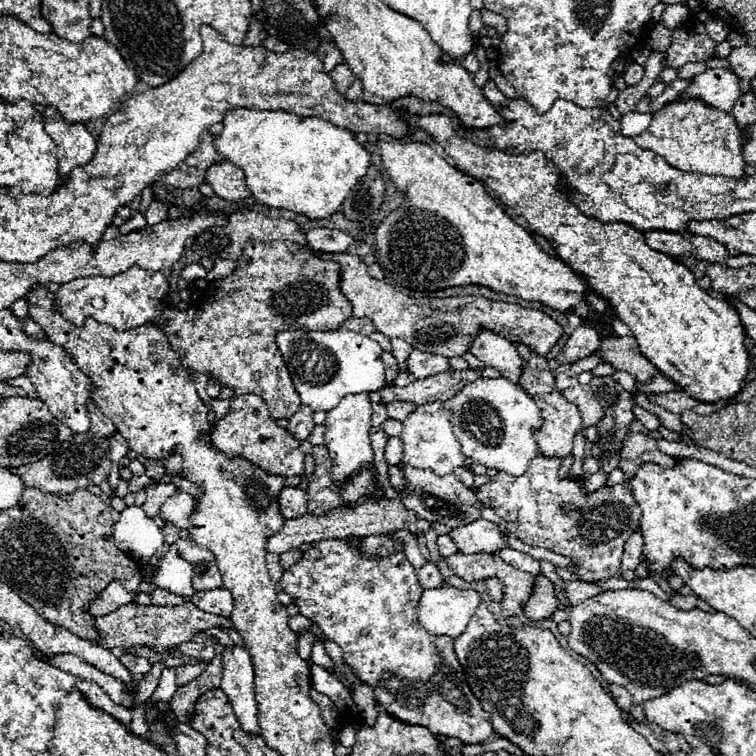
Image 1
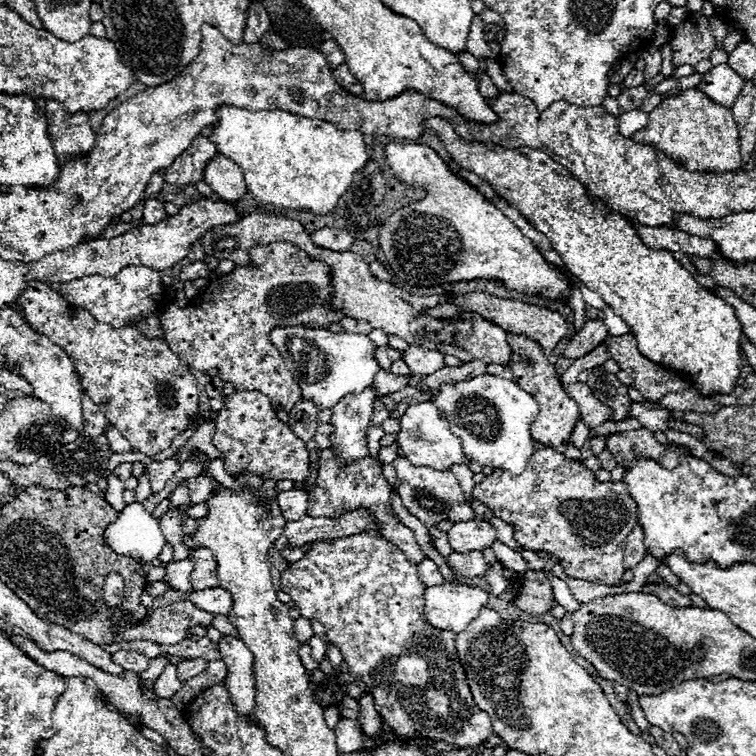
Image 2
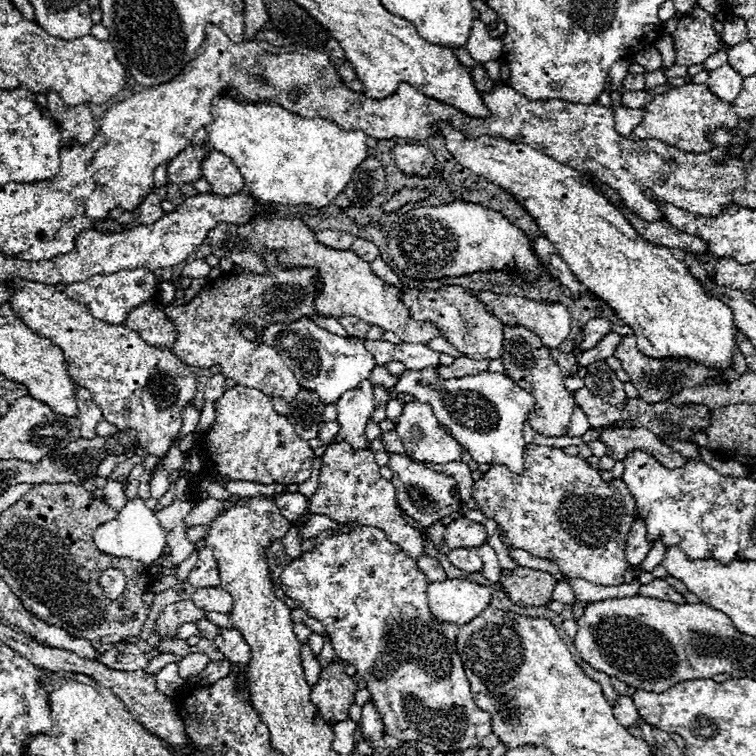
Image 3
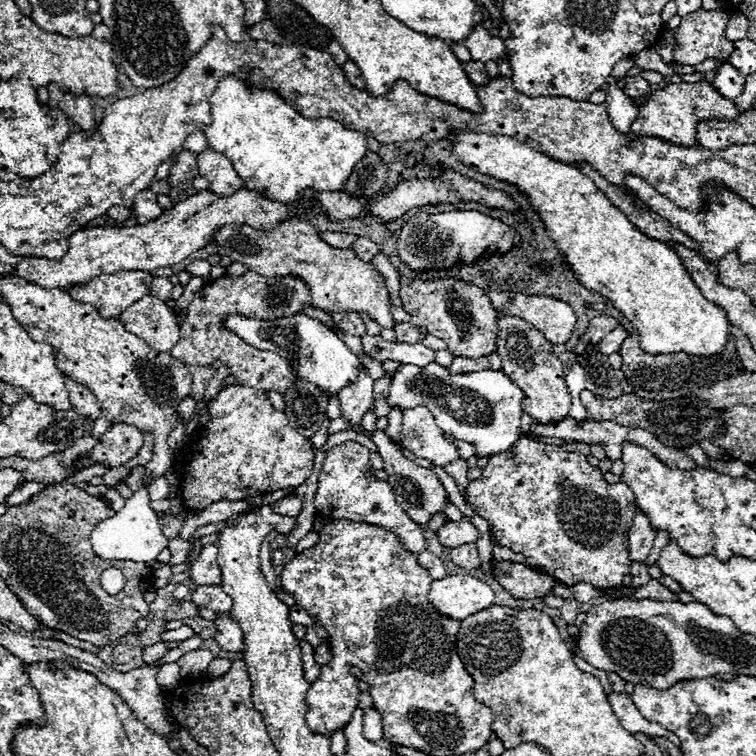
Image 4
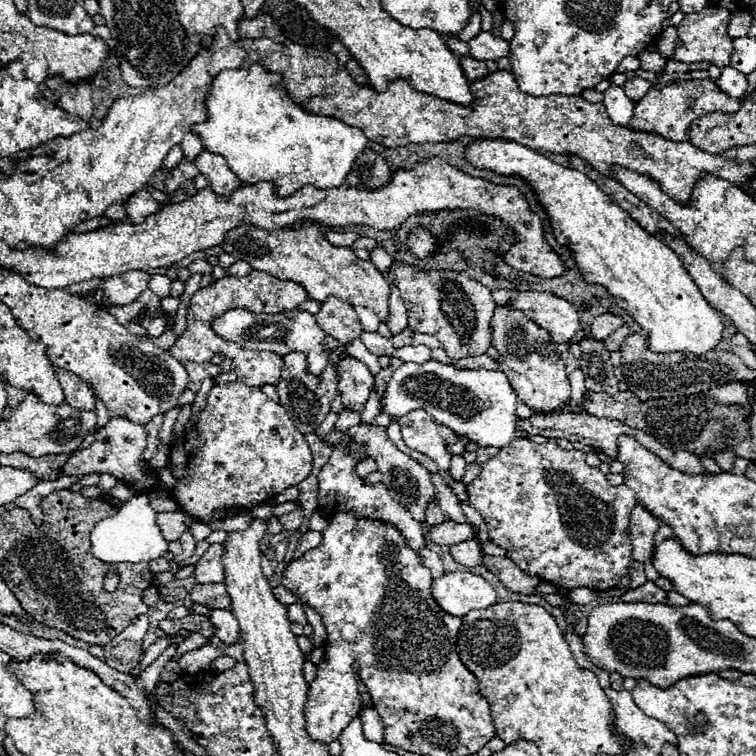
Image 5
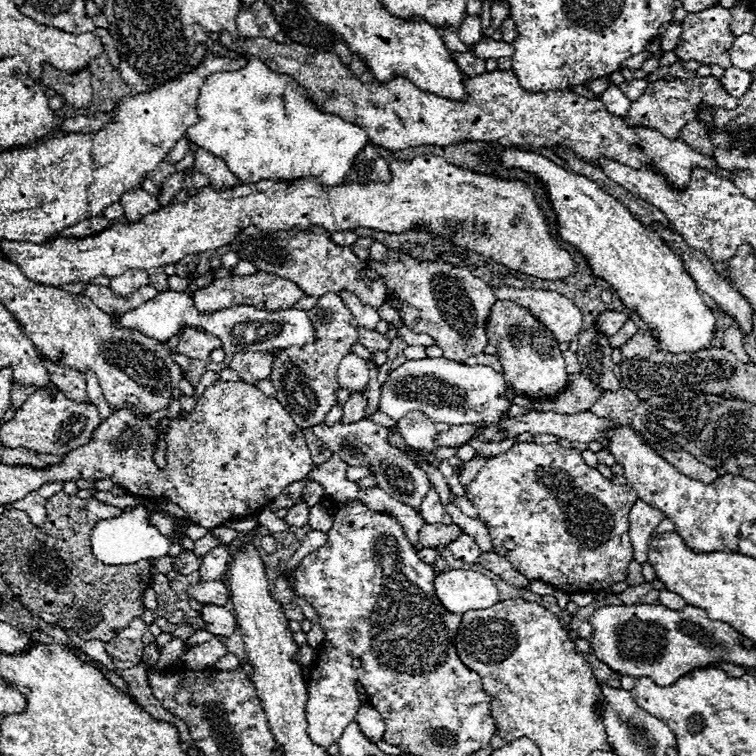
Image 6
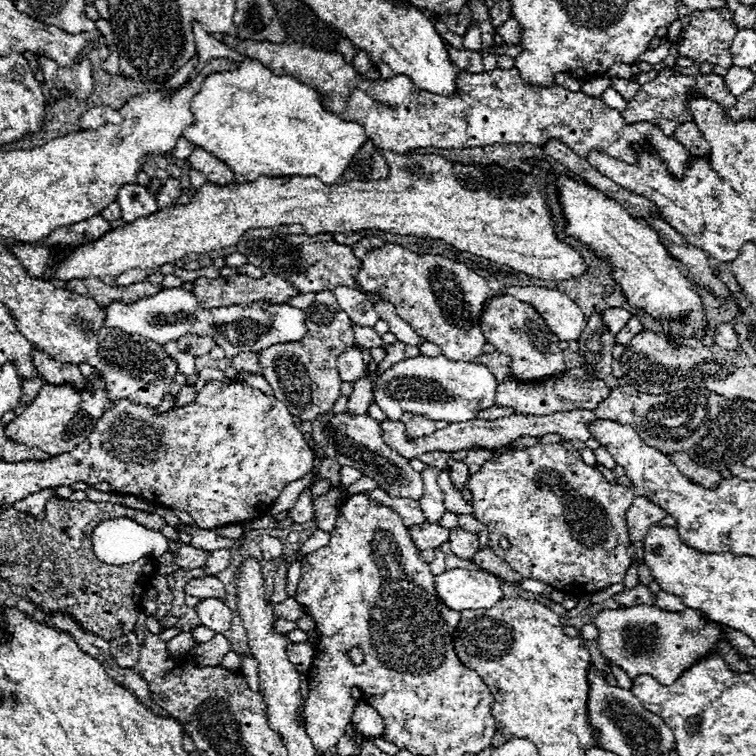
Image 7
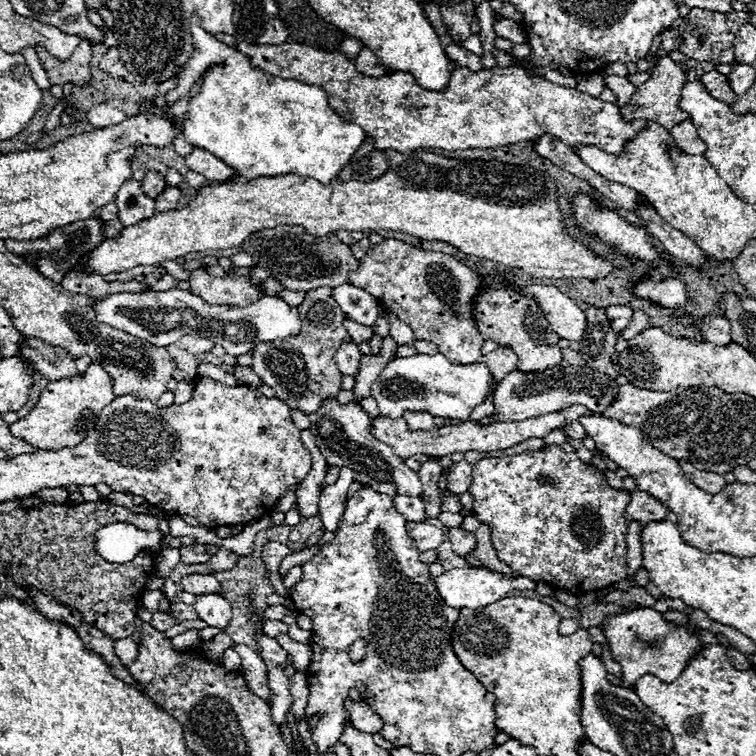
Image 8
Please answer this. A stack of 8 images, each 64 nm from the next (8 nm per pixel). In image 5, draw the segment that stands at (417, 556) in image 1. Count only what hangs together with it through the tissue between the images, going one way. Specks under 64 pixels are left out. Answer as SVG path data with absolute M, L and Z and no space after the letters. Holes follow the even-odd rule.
M358 442L332 446L332 454L318 474L318 508L326 510L326 514L330 514L330 516L334 516L338 512L354 512L356 518L382 520L382 522L394 526L396 530L400 530L400 534L406 538L406 542L412 550L422 550L426 546L422 524L416 522L410 516L410 512L390 496L390 492L386 490L386 486L382 486L382 482L366 484L362 478L358 478L354 474L356 464L366 458L368 458L366 448L360 446Z

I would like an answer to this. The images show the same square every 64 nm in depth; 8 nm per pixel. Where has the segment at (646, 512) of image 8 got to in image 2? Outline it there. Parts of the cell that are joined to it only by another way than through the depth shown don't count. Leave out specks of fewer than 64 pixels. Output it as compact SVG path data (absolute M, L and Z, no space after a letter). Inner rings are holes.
M636 526L630 532L630 538L626 540L626 552L624 552L624 566L626 570L632 570L644 556L646 556L646 546L644 546L644 530Z

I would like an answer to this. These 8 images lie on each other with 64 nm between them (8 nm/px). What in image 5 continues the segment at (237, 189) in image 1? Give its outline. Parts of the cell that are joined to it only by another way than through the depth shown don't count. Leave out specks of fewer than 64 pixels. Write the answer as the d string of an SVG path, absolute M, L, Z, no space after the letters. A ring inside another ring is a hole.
M202 150L194 162L200 170L200 174L210 182L210 188L218 194L232 194L236 188L242 186L242 180L230 170L228 162L220 154L212 154L208 150Z

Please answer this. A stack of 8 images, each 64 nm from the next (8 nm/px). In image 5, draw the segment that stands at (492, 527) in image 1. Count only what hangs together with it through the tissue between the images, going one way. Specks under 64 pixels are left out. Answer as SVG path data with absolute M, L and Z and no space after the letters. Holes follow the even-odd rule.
M444 522L436 528L430 528L430 534L432 534L432 540L440 546L454 546L458 542L466 542L466 540L472 540L474 538L474 530L470 524L462 522Z

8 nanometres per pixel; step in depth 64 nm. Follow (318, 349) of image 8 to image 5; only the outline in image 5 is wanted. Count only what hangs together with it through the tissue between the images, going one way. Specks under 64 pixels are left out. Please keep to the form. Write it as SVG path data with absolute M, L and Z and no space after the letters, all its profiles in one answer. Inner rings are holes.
M330 296L322 304L320 312L314 314L314 320L318 322L318 326L322 326L322 330L326 330L330 336L334 336L334 338L338 338L338 342L342 342L342 350L348 340L358 338L362 334L362 326L360 326L360 320L358 320L354 308L340 302L334 296ZM292 352L282 356L284 360L284 370L282 370L282 382L278 382L276 390L280 394L280 404L284 406L284 410L290 414L290 420L294 422L294 426L298 426L298 430L302 430L302 434L310 434L316 432L316 428L320 426L320 422L326 418L326 414L330 412L330 404L338 394L338 382L336 382L336 372L332 366L328 366L322 372L322 378L314 378L312 374L306 372L306 358L302 352Z

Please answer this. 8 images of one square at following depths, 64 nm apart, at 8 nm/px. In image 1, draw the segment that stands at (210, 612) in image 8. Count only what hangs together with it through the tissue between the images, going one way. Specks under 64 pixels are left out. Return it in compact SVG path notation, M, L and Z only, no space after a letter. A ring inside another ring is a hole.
M232 646L224 650L220 688L228 696L242 730L260 734L258 706L254 698L254 668L252 658L244 648Z

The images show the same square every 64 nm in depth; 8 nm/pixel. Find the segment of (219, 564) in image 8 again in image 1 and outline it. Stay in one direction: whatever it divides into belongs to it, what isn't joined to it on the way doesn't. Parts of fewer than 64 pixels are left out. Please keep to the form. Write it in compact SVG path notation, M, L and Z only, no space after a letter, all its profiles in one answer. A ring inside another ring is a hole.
M178 540L176 548L180 556L196 566L196 572L192 576L192 586L194 590L214 590L222 586L222 576L216 568L216 560L210 550L196 546L192 540Z

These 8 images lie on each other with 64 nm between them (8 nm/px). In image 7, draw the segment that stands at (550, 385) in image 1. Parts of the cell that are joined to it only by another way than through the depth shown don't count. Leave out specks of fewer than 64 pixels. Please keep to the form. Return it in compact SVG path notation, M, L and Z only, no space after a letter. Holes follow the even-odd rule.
M494 296L484 306L480 326L486 340L494 344L498 352L512 358L508 378L514 378L518 382L540 382L548 376L560 376L566 370L562 350L558 348L560 340L530 304L518 302L514 296Z

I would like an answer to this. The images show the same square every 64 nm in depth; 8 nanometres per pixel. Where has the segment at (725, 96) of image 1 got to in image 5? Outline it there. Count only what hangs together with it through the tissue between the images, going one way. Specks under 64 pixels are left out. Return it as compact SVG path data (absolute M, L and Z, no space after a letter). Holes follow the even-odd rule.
M726 66L722 68L720 78L716 80L716 86L730 98L742 98L748 88L748 80L746 80L746 74L734 70L732 66Z

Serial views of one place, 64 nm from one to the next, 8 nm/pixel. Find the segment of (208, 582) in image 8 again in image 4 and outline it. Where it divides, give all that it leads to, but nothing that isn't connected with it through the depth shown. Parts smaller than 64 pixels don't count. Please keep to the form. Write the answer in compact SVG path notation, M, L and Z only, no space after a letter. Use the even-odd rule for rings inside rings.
M198 586L190 598L196 606L208 608L220 614L232 608L232 598L222 590L222 586Z

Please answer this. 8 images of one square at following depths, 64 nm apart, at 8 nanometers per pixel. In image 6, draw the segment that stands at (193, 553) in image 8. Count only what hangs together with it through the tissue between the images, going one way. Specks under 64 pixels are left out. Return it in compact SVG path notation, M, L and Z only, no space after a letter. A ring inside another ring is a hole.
M184 550L180 556L174 558L174 568L176 568L178 574L188 576L188 574L192 574L194 570L200 568L200 562L202 562L202 558L196 558L192 552L186 552L186 550Z

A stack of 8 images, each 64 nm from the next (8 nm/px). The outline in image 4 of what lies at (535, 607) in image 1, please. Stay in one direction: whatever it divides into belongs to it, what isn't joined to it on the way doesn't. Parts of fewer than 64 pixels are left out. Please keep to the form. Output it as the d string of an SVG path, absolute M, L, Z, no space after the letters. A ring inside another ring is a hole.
M506 560L494 562L494 578L506 592L522 600L544 598L556 586L556 580L552 576Z

